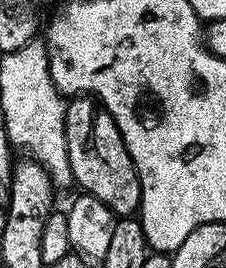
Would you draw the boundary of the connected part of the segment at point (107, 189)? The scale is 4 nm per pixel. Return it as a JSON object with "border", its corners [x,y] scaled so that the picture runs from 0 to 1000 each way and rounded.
{"border":[[[358,347],[301,373],[288,407],[296,586],[314,601],[323,679],[372,724],[438,735],[522,810],[588,810],[624,769],[624,679],[580,571],[527,496],[527,466],[465,418],[425,366]]]}

